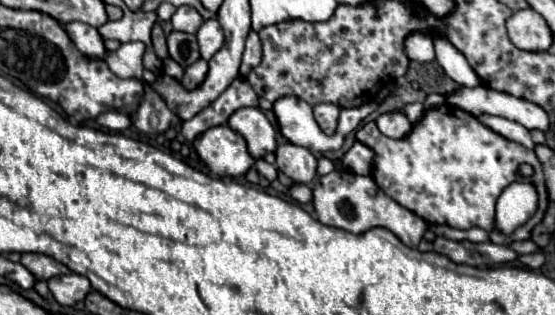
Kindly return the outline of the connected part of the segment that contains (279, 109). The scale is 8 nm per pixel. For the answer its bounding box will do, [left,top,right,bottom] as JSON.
[272,95,346,153]

